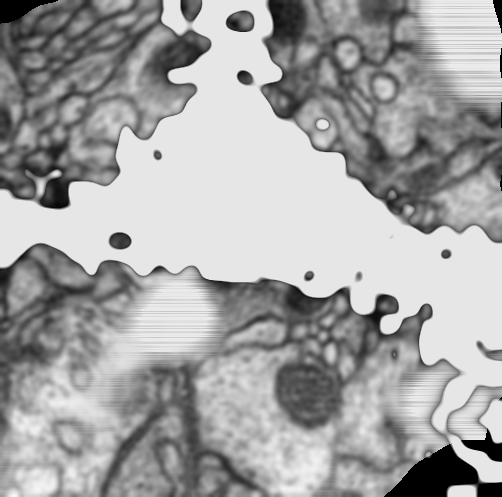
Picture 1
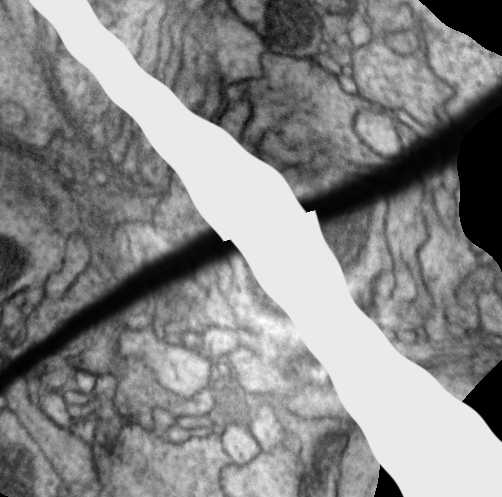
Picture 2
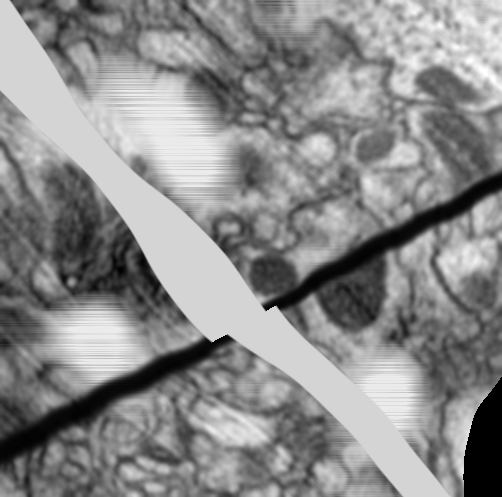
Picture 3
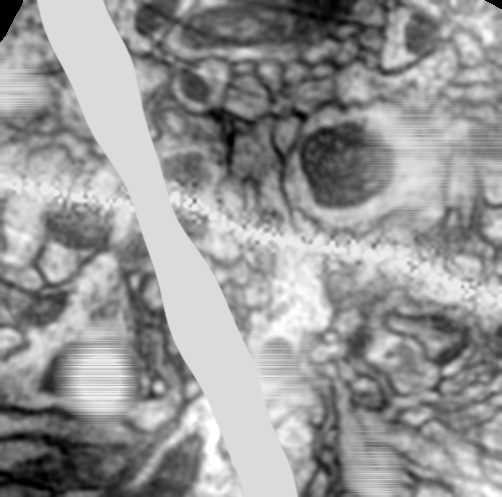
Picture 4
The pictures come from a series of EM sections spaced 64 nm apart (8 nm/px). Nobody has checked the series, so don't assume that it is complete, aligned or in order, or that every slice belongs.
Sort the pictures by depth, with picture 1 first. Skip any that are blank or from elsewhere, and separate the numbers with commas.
1, 2, 3, 4

